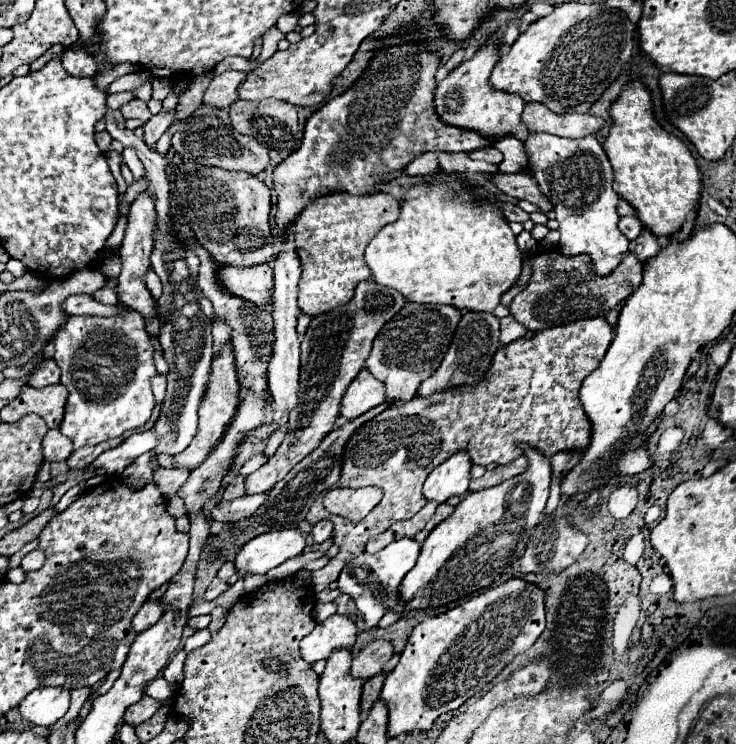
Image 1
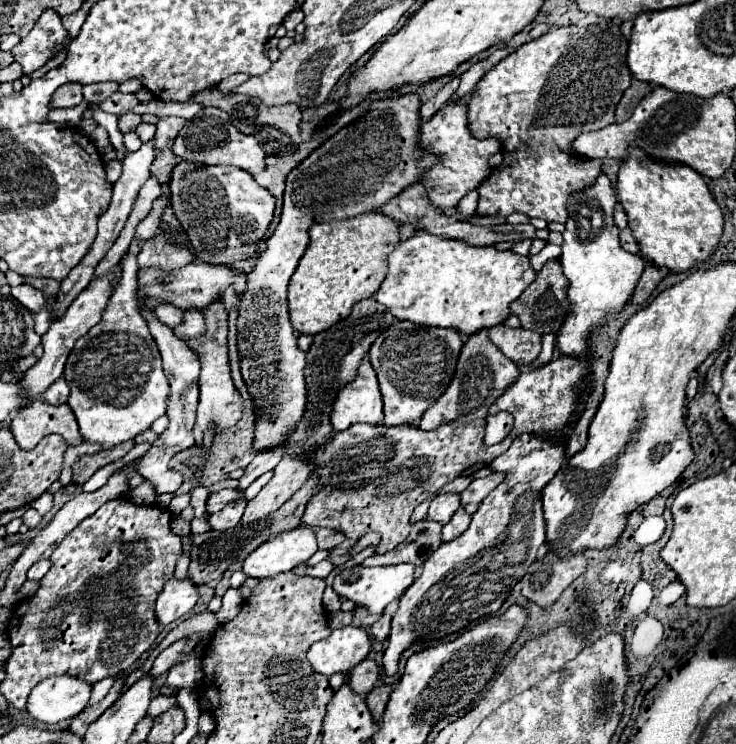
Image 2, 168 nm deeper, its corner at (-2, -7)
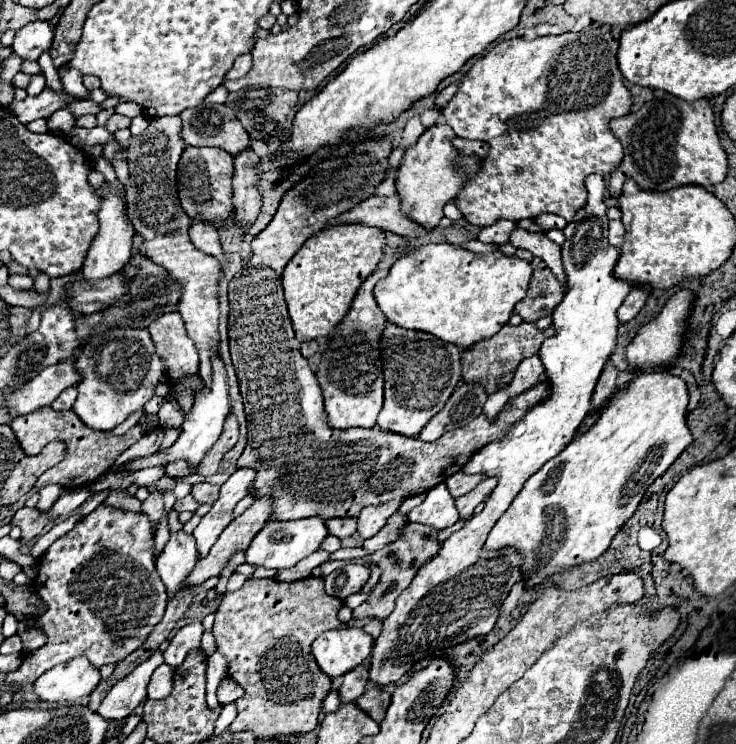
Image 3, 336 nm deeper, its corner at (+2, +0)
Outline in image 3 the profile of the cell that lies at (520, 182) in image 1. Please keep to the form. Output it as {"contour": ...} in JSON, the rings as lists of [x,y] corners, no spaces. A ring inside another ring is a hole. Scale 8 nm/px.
{"contour":[[[589,26],[581,32],[565,32],[559,36],[539,36],[535,40],[525,40],[525,38],[513,38],[513,40],[505,40],[501,44],[497,44],[495,48],[491,48],[483,58],[479,58],[473,68],[467,72],[463,84],[459,86],[457,94],[453,96],[453,100],[443,108],[443,116],[447,120],[447,124],[455,130],[457,136],[467,138],[467,140],[483,140],[491,146],[489,154],[485,160],[481,160],[481,168],[479,172],[467,180],[465,188],[457,194],[457,206],[463,212],[465,220],[477,226],[491,226],[495,220],[507,218],[507,220],[523,220],[523,218],[535,218],[543,212],[553,212],[563,216],[567,222],[573,220],[575,212],[585,206],[587,202],[587,190],[585,190],[585,176],[587,174],[611,174],[613,168],[621,162],[623,158],[623,148],[621,142],[611,134],[611,130],[607,128],[611,118],[619,118],[629,114],[631,108],[631,92],[623,86],[623,76],[621,70],[617,68],[617,46],[619,42],[611,36],[609,26]],[[547,104],[561,104],[559,112],[547,112]]]}

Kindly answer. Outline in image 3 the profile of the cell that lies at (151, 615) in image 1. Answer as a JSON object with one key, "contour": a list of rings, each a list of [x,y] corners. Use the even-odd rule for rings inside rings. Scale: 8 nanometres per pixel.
{"contour":[[[179,532],[177,536],[169,538],[161,556],[157,558],[157,572],[167,588],[169,598],[173,598],[179,592],[195,564],[197,564],[195,538],[185,532]]]}

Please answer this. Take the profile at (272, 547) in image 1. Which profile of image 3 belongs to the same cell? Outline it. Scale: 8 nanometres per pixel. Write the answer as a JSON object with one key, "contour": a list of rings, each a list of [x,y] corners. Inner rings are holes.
{"contour":[[[301,518],[301,520],[291,520],[291,522],[281,522],[281,520],[269,520],[261,532],[251,540],[249,548],[245,550],[247,564],[251,566],[263,566],[263,568],[273,568],[273,570],[283,570],[295,566],[299,560],[307,558],[313,554],[321,540],[327,536],[325,520],[323,518]]]}

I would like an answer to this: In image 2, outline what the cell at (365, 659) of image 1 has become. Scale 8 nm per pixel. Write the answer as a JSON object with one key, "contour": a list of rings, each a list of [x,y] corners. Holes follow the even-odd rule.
{"contour":[[[373,659],[361,661],[351,673],[349,673],[349,687],[357,695],[367,695],[375,683],[379,681],[379,665]]]}

